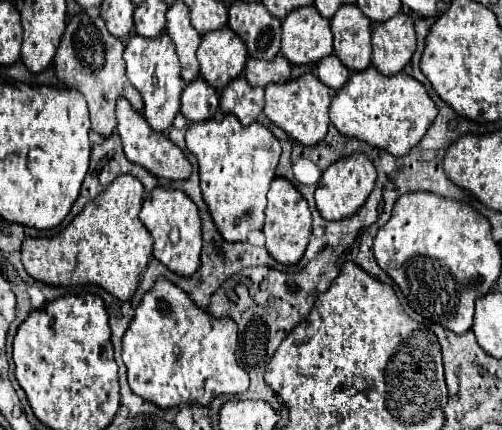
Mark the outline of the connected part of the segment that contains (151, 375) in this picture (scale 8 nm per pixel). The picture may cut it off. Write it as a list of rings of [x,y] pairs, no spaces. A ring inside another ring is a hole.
[[[159,277],[145,293],[123,335],[123,363],[133,393],[161,409],[179,403],[211,403],[217,395],[245,393],[247,373],[237,365],[237,327],[229,317],[213,317],[177,285]]]

